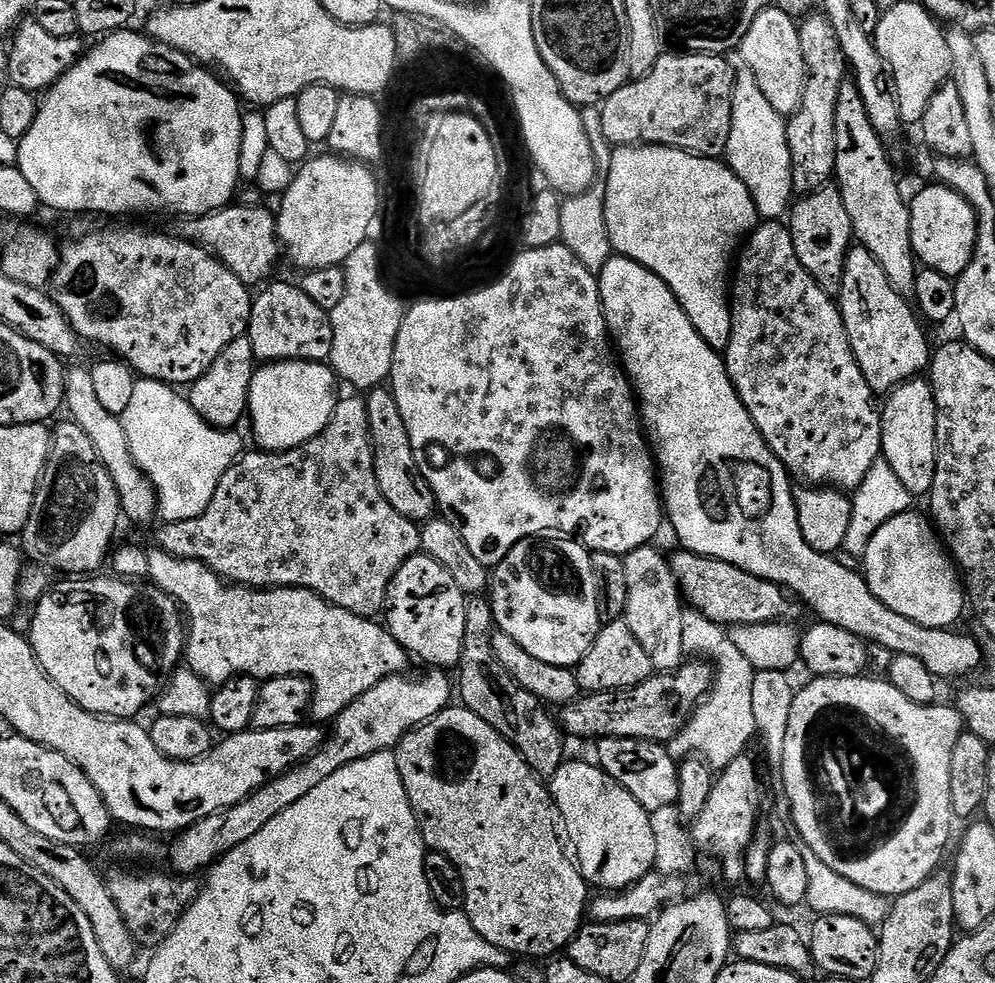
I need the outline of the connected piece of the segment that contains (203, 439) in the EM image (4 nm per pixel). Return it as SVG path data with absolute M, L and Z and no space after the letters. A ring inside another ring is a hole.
M137 379L130 406L126 406L122 417L130 454L154 486L158 516L164 522L182 522L201 516L206 506L210 506L214 490L218 490L218 482L222 482L226 470L234 467L245 451L239 431L213 428L201 418L198 410L194 410L187 395L179 396L176 392L179 391L173 385L163 384L160 380Z

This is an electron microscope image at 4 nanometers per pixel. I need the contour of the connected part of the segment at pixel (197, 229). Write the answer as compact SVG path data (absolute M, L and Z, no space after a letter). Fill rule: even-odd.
M236 202L208 216L184 218L179 223L178 232L183 239L207 248L217 260L238 274L243 284L263 285L269 279L267 276L275 270L276 263L282 260L280 239L276 236L276 217L264 208L251 208L248 204Z

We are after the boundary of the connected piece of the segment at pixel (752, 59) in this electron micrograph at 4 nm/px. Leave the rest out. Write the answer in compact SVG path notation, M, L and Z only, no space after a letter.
M765 8L758 14L758 18L754 18L754 26L750 26L746 38L741 42L738 55L750 62L750 70L754 70L754 78L762 89L762 94L766 94L770 106L774 106L780 116L790 118L802 102L808 81L808 67L802 54L797 21L780 8Z

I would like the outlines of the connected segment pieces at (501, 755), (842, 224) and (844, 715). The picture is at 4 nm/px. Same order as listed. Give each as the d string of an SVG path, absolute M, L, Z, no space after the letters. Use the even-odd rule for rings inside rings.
M449 706L442 709L433 720L428 720L414 732L406 733L394 751L398 762L398 774L402 774L402 782L406 786L406 794L410 798L410 806L416 815L425 845L433 852L446 854L446 858L450 858L450 862L454 862L454 866L458 866L458 870L462 874L462 886L466 886L466 898L462 911L474 926L474 930L478 930L478 934L482 938L486 938L486 942L490 942L490 946L498 946L513 957L544 956L543 958L551 958L563 953L567 949L568 943L576 937L577 930L585 923L586 913L590 908L590 885L566 848L566 853L564 853L564 848L560 845L559 838L556 837L558 816L554 811L554 801L549 789L545 785L544 788L540 785L543 784L541 777L532 771L532 767L524 761L522 754L518 754L516 747L506 738L502 738L502 734L498 734L498 730L494 730L494 726L490 726L490 722L482 722L482 718L478 718L478 714L474 714L463 706Z
M825 186L797 199L790 209L786 223L794 242L794 254L798 254L798 262L806 266L810 278L814 278L814 282L818 282L818 286L822 286L822 290L829 294L839 293L844 263L849 248L854 244L850 214L842 202L839 188Z
M868 674L858 676L818 676L812 679L810 684L801 692L795 693L793 698L793 709L790 712L789 730L786 731L785 749L778 775L784 783L784 796L788 799L787 811L792 813L792 824L796 827L796 836L830 870L838 870L842 878L850 878L862 890L874 890L874 894L895 898L922 886L941 867L940 859L944 856L944 847L952 836L952 803L950 802L950 754L954 754L954 742L966 731L964 719L960 717L960 711L951 703L943 704L919 704L910 702L902 690L889 684L887 679L871 680ZM832 763L836 767L836 776L844 783L844 792L835 796L830 789L824 785L824 776L820 773L820 764Z

